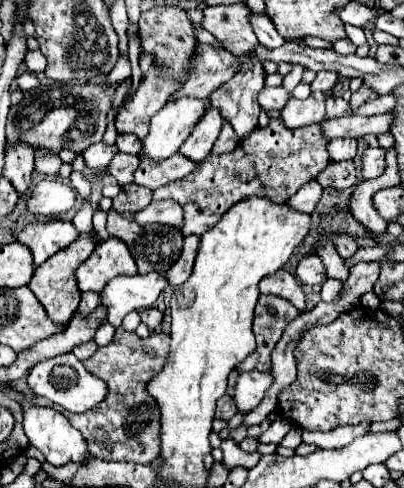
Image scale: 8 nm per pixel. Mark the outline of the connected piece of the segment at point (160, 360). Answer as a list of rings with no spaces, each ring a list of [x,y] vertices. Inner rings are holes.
[[[117,328],[107,346],[99,346],[91,358],[83,360],[83,366],[87,366],[91,374],[109,384],[109,396],[97,404],[97,408],[83,414],[65,412],[63,408],[59,412],[85,436],[91,456],[135,464],[151,464],[159,456],[159,408],[145,392],[145,384],[161,370],[161,364],[165,364],[165,352],[169,352],[167,334],[139,338],[135,332]],[[147,350],[155,350],[155,356],[149,356]]]

